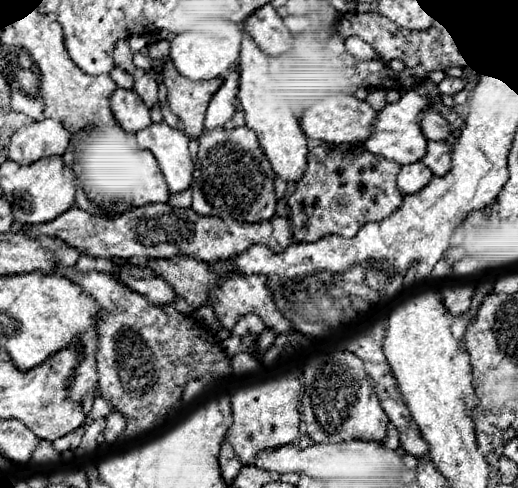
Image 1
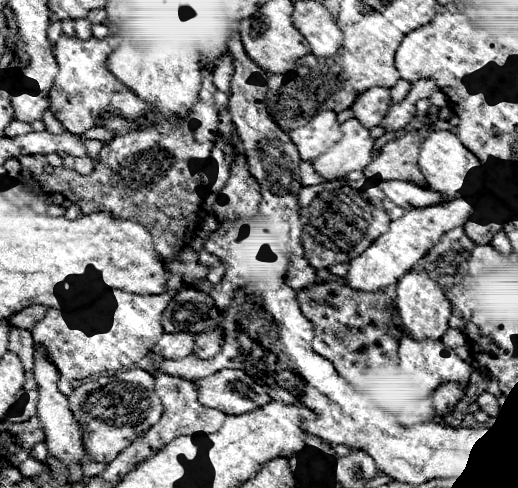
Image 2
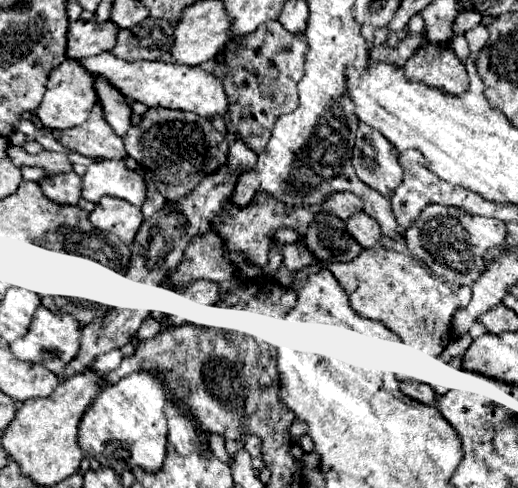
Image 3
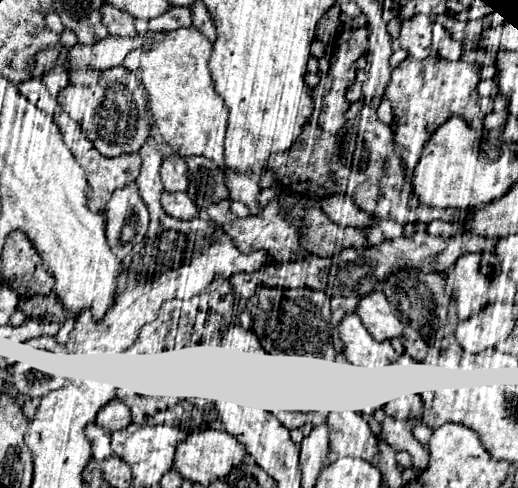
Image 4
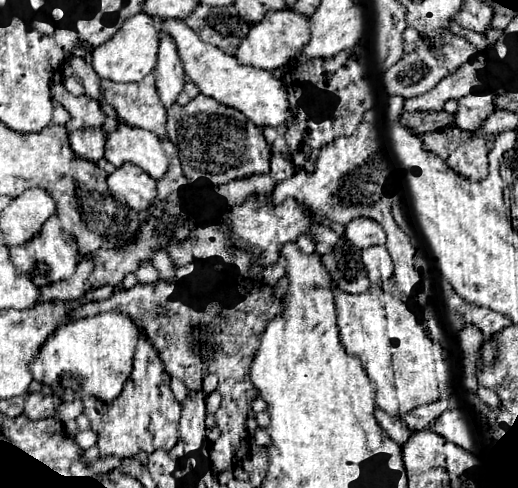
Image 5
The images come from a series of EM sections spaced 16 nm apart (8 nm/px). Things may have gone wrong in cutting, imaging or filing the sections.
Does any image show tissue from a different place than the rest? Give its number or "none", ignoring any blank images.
none

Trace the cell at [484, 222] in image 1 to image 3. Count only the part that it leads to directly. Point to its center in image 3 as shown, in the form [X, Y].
[376, 5]

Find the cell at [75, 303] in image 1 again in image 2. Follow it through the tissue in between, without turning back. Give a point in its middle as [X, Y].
[155, 60]

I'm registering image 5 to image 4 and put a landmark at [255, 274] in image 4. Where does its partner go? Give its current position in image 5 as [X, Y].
[272, 181]

